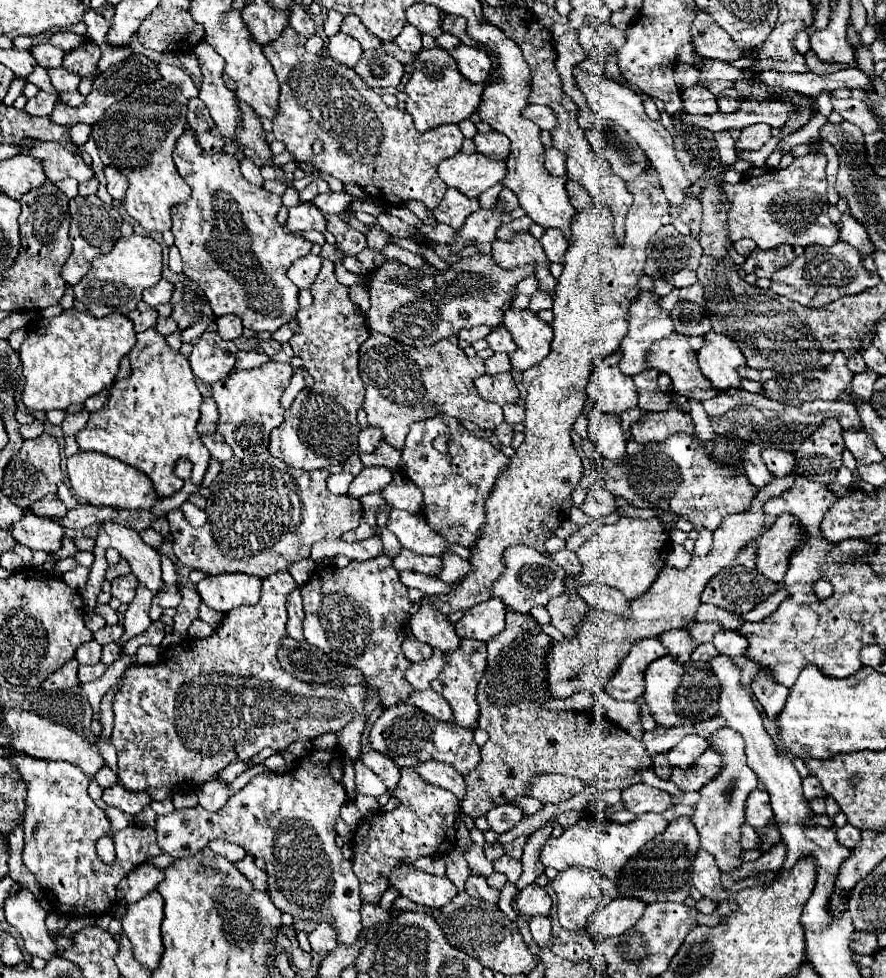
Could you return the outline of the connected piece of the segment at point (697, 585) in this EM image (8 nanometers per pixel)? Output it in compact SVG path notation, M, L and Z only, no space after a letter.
M790 474L786 478L774 478L766 488L762 488L756 498L752 500L752 506L748 512L728 516L718 532L714 532L714 544L712 550L702 558L692 558L690 566L684 570L676 570L670 566L664 566L658 574L656 582L650 586L650 590L642 596L630 602L630 616L616 616L600 612L598 618L590 616L582 620L582 624L576 628L576 636L564 638L564 642L552 642L548 648L544 660L544 672L546 672L546 684L548 694L552 698L568 698L576 692L598 692L604 690L608 678L616 672L622 658L630 652L630 648L638 640L646 640L650 636L658 636L672 628L682 628L682 624L692 622L696 618L698 606L700 606L700 594L706 588L706 584L728 564L736 560L736 556L746 548L763 530L765 513L764 502L768 502L774 496L780 496L784 490L788 490L794 484L796 476Z

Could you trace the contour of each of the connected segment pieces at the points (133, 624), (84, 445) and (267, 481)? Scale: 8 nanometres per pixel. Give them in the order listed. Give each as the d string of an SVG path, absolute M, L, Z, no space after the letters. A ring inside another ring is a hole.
M138 586L138 594L134 598L134 602L128 606L128 610L124 612L124 634L122 634L122 640L118 642L120 648L122 648L122 654L124 654L124 644L128 640L132 640L136 634L142 634L150 624L150 602L152 602L152 592L146 588L146 586Z
M156 328L140 332L138 342L128 356L132 374L112 384L104 406L92 412L86 428L76 434L80 450L94 450L142 470L154 482L160 498L172 496L184 486L184 480L174 474L174 464L178 458L186 456L194 464L190 480L198 486L208 470L210 452L196 432L202 394L196 388L190 360L180 352L174 352L168 346L166 336Z
M248 456L248 460L234 460L222 464L222 472L210 484L210 496L206 502L206 524L202 528L192 528L180 510L172 510L166 518L170 522L170 534L174 538L176 558L206 574L230 574L244 572L252 576L272 576L276 572L288 572L288 566L310 558L310 548L318 540L340 540L348 530L356 530L364 508L360 500L350 496L334 496L326 490L326 470L296 470L272 456Z

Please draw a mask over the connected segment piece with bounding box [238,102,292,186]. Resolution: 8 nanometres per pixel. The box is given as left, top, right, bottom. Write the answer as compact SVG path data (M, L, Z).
M240 102L240 110L242 110L244 128L238 132L238 142L240 142L242 146L246 146L246 148L252 148L252 150L262 158L262 162L264 162L266 166L270 166L270 168L276 170L276 178L274 178L276 182L282 182L282 184L286 184L286 186L292 186L292 182L286 182L286 176L284 176L282 166L278 166L278 164L272 162L274 154L272 154L272 150L270 150L270 144L266 142L266 132L264 132L264 128L262 128L258 116L254 116L254 110L252 110L248 104L244 104L244 102Z

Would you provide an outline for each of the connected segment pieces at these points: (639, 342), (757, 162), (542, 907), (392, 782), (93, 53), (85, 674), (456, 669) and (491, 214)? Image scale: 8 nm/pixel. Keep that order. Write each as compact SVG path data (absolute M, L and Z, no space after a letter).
M640 292L634 302L630 302L628 308L628 334L624 336L620 350L622 350L622 358L620 358L620 370L626 376L636 376L638 372L648 370L650 366L646 364L646 356L650 354L650 344L670 336L674 332L672 326L672 318L666 310L660 308L660 300L662 296L658 296L656 292Z
M772 138L772 140L766 144L766 148L760 150L760 152L738 152L738 160L746 160L752 168L764 168L766 158L772 154L772 150L774 150L774 146L776 146L778 142L780 142L780 138Z
M528 884L526 888L522 888L516 896L516 908L520 914L524 916L548 916L550 908L552 908L552 900L550 896L544 892L544 888L536 886L536 884Z
M368 752L362 756L362 762L384 780L384 784L390 792L398 786L398 772L400 770L388 756L384 756L380 752Z
M86 38L86 44L82 48L74 48L74 52L66 52L62 66L66 70L78 74L80 78L84 78L84 76L96 74L98 60L100 60L98 44L94 44L94 40L90 40L90 38Z
M98 662L94 666L80 666L78 678L80 678L80 682L90 682L90 680L100 678L104 672L106 672L106 666L102 662Z
M462 638L460 640L460 646L458 650L450 652L446 656L446 664L438 676L438 680L432 682L432 690L442 694L452 712L454 712L454 722L458 726L464 726L464 728L476 728L476 722L478 722L478 702L476 702L476 686L480 682L480 678L484 676L484 670L486 670L486 642L480 642L480 640L466 640Z
M498 204L472 212L466 218L466 224L458 230L456 244L450 244L450 252L458 252L466 242L492 242L498 224L508 224L510 218L512 214Z

